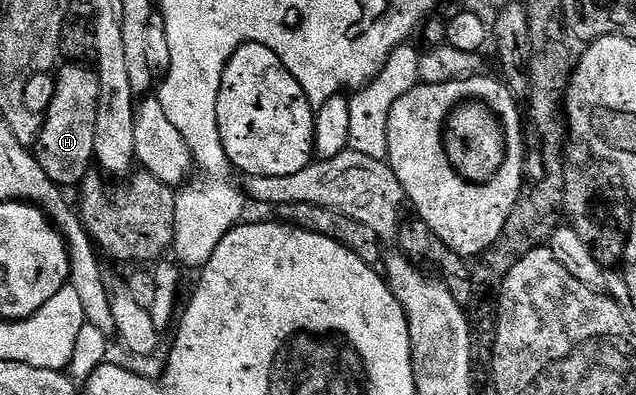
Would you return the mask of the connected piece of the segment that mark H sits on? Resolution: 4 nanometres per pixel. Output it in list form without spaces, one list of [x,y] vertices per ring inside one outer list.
[[[64,64],[59,67],[60,74],[55,75],[56,91],[50,100],[49,108],[42,115],[40,136],[34,143],[34,153],[38,164],[50,176],[50,180],[61,188],[79,187],[84,177],[94,166],[94,136],[95,116],[98,115],[99,76],[95,69],[88,64]]]

